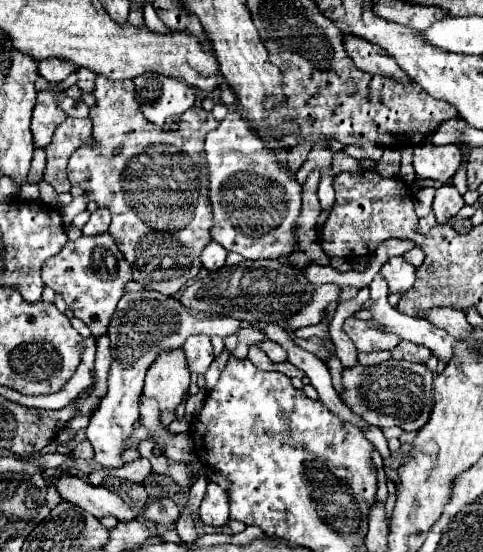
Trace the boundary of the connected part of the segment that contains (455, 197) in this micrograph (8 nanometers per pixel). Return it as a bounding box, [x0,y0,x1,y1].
[432,183,464,225]

